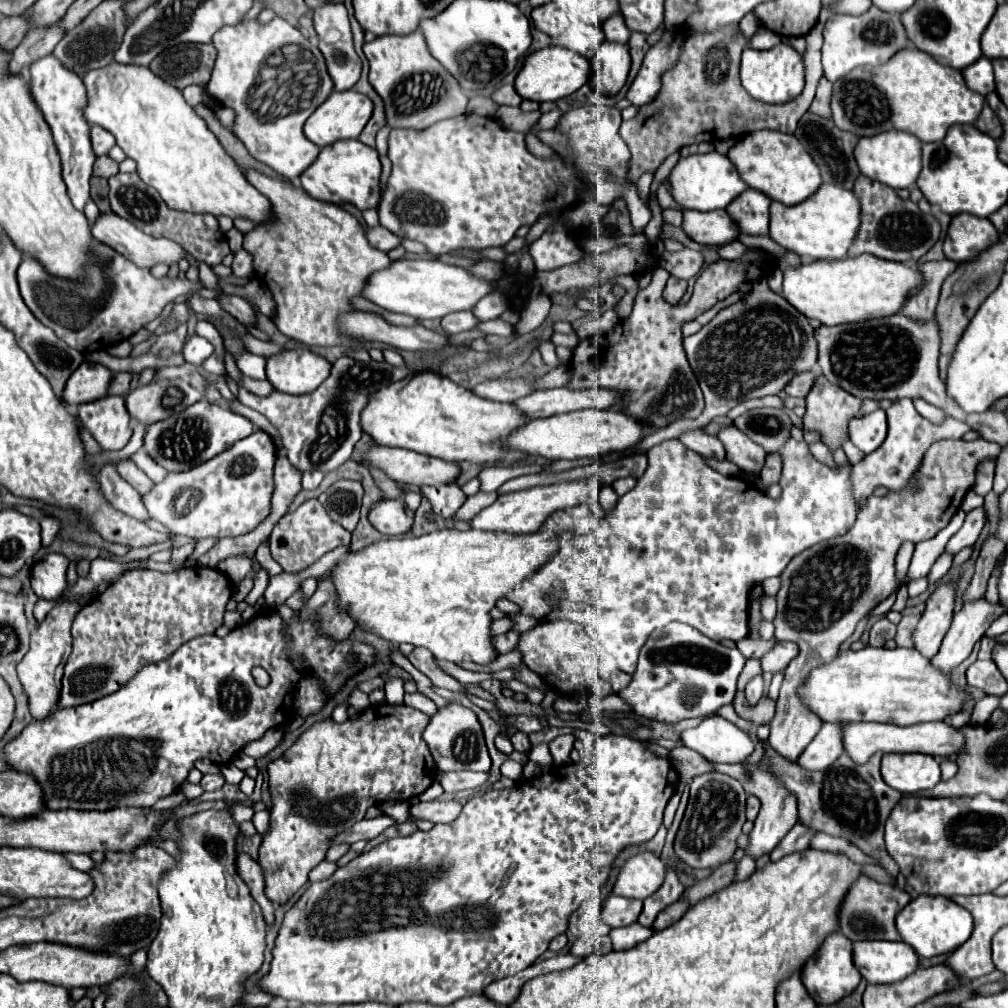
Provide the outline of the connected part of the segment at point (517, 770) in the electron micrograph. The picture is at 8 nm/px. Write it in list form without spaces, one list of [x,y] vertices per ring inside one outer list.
[[[511,759],[506,760],[500,768],[501,774],[515,782],[523,778],[523,766]]]

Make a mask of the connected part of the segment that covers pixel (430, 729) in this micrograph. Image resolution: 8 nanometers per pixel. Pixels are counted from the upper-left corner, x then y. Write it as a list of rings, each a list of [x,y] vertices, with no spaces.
[[[462,704],[438,708],[438,712],[430,716],[428,726],[422,732],[422,740],[428,744],[438,770],[490,770],[490,756],[478,716]]]

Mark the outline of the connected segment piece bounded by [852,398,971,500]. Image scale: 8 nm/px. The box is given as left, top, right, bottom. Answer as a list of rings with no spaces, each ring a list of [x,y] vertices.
[[[910,398],[894,400],[892,406],[886,410],[886,414],[888,414],[888,436],[886,436],[886,440],[882,442],[882,446],[876,452],[864,456],[862,462],[852,466],[852,484],[854,484],[856,500],[870,496],[872,490],[878,486],[886,486],[892,492],[902,492],[902,490],[918,492],[916,476],[920,472],[922,458],[924,458],[926,450],[932,446],[932,442],[949,438],[961,439],[966,432],[971,430],[971,427],[966,423],[952,417],[946,417],[942,426],[930,424],[928,420],[924,420],[924,416],[920,416],[916,412]]]

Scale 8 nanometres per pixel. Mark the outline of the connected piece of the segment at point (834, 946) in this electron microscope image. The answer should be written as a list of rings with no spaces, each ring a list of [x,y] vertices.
[[[840,932],[828,934],[828,938],[818,948],[818,952],[812,958],[808,958],[808,962],[804,964],[800,978],[816,1004],[834,1004],[836,1000],[848,996],[848,992],[852,992],[862,980],[860,972],[852,962],[852,942]]]

